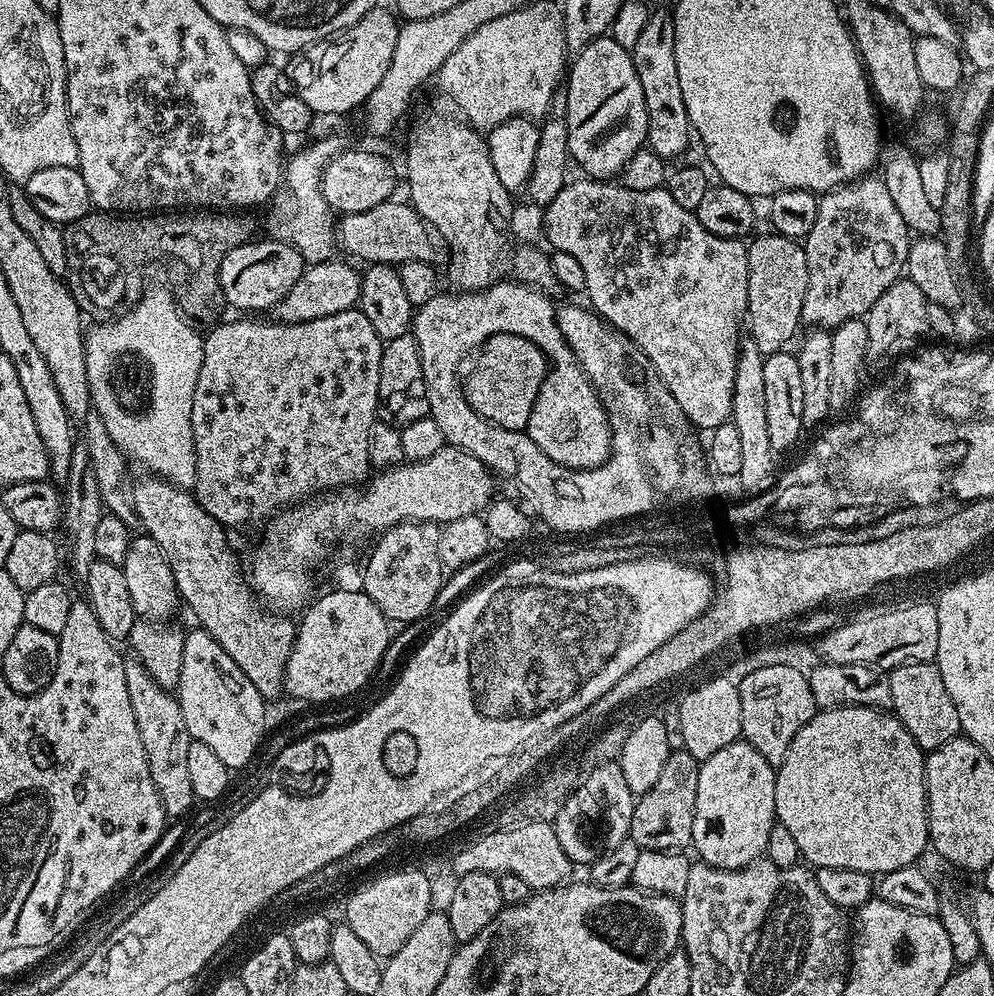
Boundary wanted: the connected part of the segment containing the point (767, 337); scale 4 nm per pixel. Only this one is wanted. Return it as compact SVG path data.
M757 235L748 244L750 274L746 332L764 357L785 351L791 345L788 343L797 339L796 331L802 328L802 302L806 302L806 286L810 282L803 243L799 239L769 235Z

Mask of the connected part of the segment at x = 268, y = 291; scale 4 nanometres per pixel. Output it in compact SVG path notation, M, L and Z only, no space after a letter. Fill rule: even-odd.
M253 238L247 244L238 246L222 258L220 267L220 289L225 305L229 309L241 308L244 314L266 313L276 307L286 294L290 293L305 270L304 255L284 240Z

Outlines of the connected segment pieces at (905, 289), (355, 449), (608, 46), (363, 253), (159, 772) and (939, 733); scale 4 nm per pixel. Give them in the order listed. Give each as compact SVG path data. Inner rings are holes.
M901 278L892 283L886 294L882 294L882 298L878 298L874 306L870 306L868 315L863 317L867 335L865 365L869 369L887 369L901 356L909 355L921 343L919 340L929 335L928 306L929 302L922 290L918 290L918 286L914 286L912 280Z
M356 306L342 313L330 314L329 317L314 318L313 321L297 324L279 322L259 324L256 321L259 319L256 318L240 319L244 320L232 320L229 324L217 323L209 331L213 332L203 337L202 370L198 370L198 382L194 386L194 402L190 410L190 422L194 430L194 454L196 455L194 495L196 501L202 506L202 510L206 510L210 518L214 518L228 530L240 528L243 524L256 524L259 520L268 520L279 508L287 509L309 498L359 485L369 475L370 426L378 420L376 410L378 374L382 370L382 354L385 345L385 341L381 340L374 326L370 326L366 314L362 314Z
M605 34L599 36L594 42L587 44L580 52L575 53L574 59L571 61L570 67L566 72L566 91L568 94L568 155L571 163L573 165L577 164L577 166L584 171L581 173L583 173L585 177L594 180L608 182L613 178L619 177L620 171L626 166L626 162L630 162L630 158L634 158L634 154L638 154L638 150L645 147L648 139L646 98L642 98L642 82L638 82L638 70L634 70L631 51L627 48L623 48L622 46L618 46L618 42L614 42L611 35Z
M393 198L374 206L370 210L362 210L358 214L344 214L338 220L338 244L344 247L352 256L364 260L365 265L369 264L391 264L399 266L406 262L415 260L431 261L432 257L432 240L434 236L426 227L424 219L412 209L411 203L403 202L399 204L399 199Z
M134 658L125 659L124 669L130 707L134 710L134 722L138 722L138 738L142 738L142 750L146 750L150 778L154 778L154 790L158 790L164 815L168 818L187 817L193 811L192 804L197 803L197 798L194 786L190 786L188 773L188 751L193 739L186 730L186 718L182 718L180 701L169 689L158 686L158 682L154 682L154 678L150 678L150 674L146 674Z
M913 660L899 664L887 673L887 677L890 682L891 711L902 722L902 726L906 726L910 738L918 742L925 754L961 735L958 710L954 710L954 698L950 698L946 682L942 682L942 674L936 669L935 663Z

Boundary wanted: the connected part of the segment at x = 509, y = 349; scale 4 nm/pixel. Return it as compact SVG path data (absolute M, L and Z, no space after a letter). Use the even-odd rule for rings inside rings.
M518 334L489 336L479 345L479 352L476 365L462 380L468 404L491 424L515 432L525 431L530 422L530 410L534 410L534 398L538 398L538 390L542 390L542 382L549 370L548 359L534 342L518 338Z

